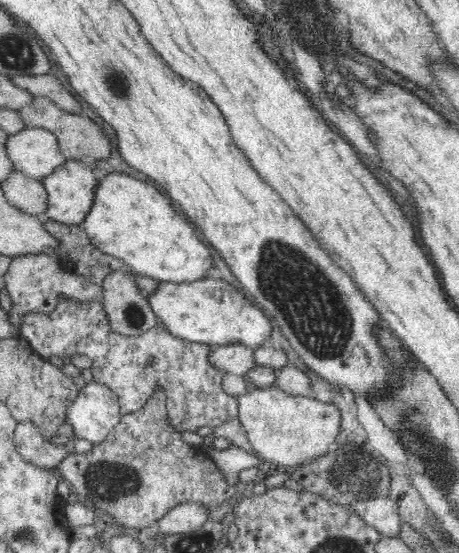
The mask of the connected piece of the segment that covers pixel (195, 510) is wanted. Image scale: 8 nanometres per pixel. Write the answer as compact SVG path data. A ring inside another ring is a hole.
M181 503L174 506L157 521L159 534L179 534L200 529L209 517L205 506L198 503Z

